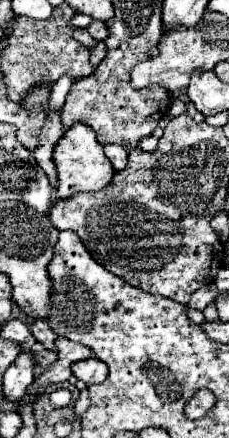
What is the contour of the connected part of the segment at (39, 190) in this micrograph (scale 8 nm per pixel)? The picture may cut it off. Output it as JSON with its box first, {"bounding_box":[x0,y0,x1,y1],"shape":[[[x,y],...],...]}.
{"bounding_box":[22,168,52,214],"shape":[[[42,168],[36,170],[36,176],[30,180],[26,192],[22,194],[22,200],[32,206],[34,210],[42,210],[44,214],[50,212],[52,204],[50,204],[50,184],[48,184],[48,178],[44,174]]]}

